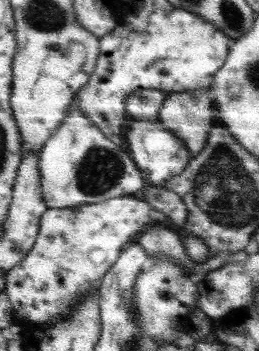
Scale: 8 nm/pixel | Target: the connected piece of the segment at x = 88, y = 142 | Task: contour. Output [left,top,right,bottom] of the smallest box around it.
[40,102,189,232]

